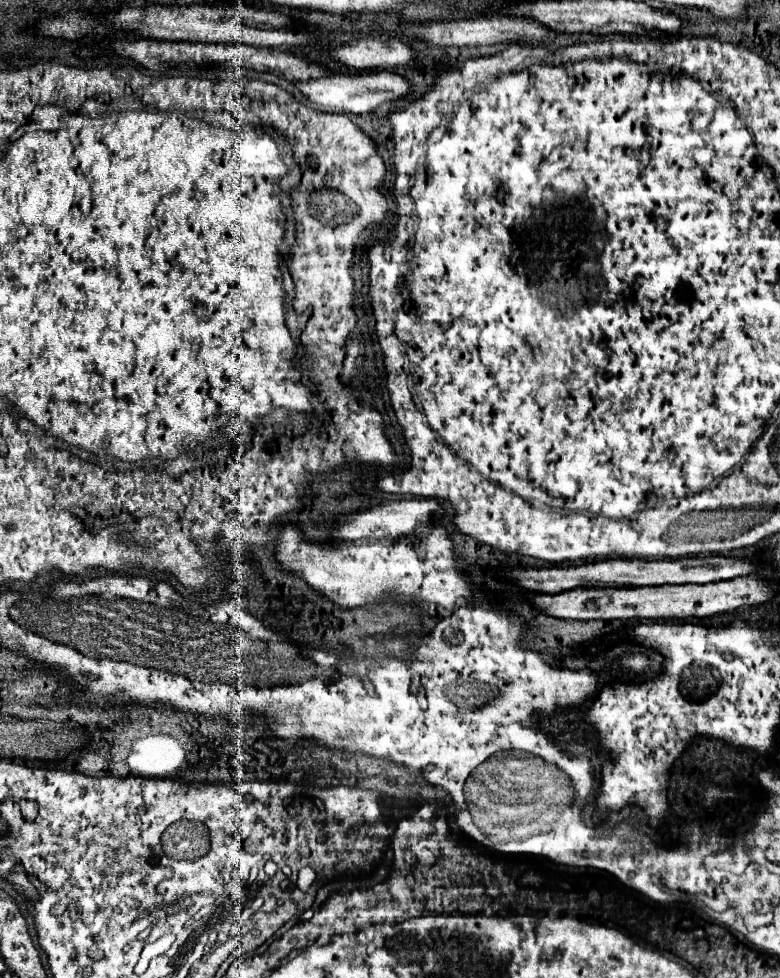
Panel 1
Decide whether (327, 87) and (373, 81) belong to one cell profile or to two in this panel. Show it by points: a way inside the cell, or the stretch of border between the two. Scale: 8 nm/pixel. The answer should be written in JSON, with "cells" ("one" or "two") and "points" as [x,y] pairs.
{"cells":"one","points":[[350,88]]}

